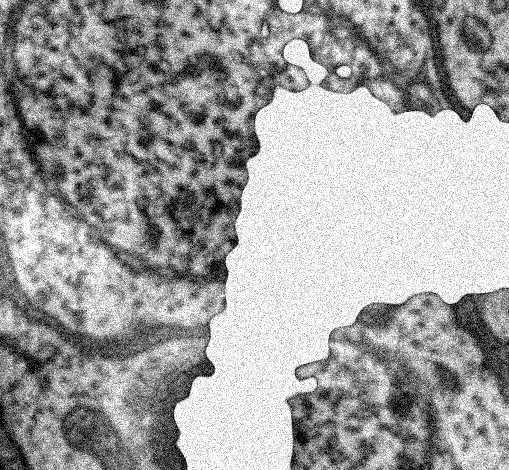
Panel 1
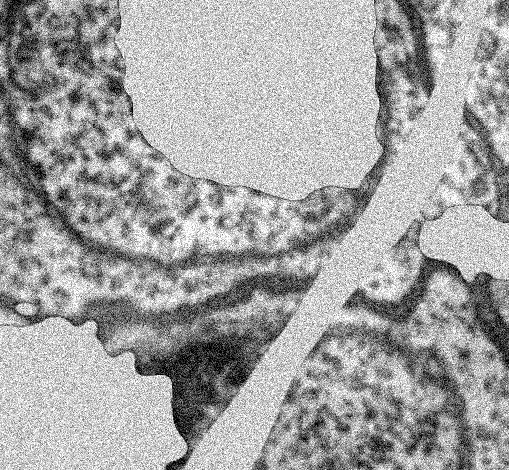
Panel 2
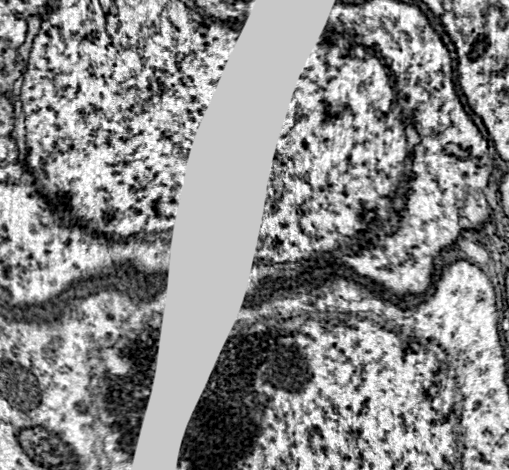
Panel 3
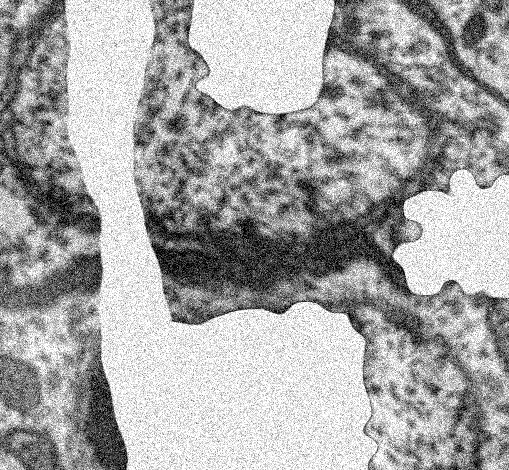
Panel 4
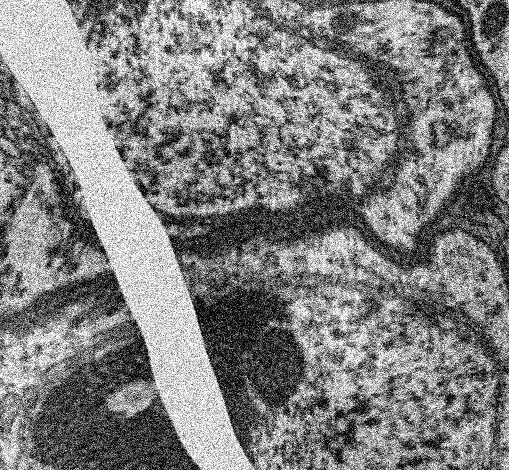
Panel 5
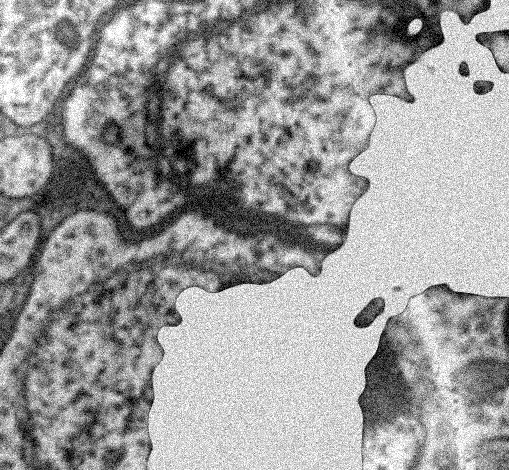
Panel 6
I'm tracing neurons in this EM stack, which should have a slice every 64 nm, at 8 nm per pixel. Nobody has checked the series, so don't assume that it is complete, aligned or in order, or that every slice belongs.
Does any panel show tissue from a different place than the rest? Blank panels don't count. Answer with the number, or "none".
none

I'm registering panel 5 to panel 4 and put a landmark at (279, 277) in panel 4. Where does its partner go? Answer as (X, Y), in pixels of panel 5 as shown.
(253, 263)

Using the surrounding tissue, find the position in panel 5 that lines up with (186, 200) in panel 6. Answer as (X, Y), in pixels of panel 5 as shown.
(356, 199)

